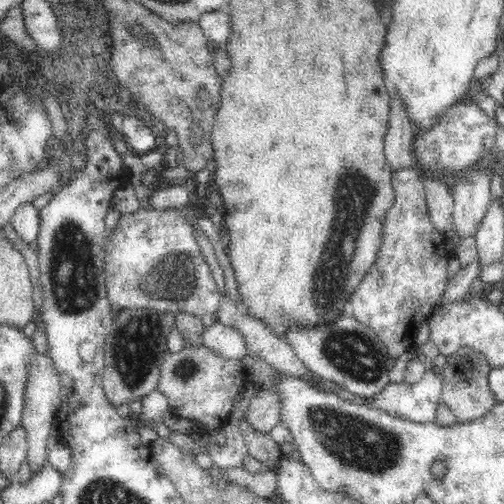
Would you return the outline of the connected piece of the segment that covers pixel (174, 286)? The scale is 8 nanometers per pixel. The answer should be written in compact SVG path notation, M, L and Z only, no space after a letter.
M142 205L138 212L122 215L109 235L105 244L105 253L104 276L107 295L111 304L114 304L114 310L151 308L174 315L187 312L194 316L212 314L216 317L220 308L221 294L216 289L212 270L196 243L194 227L186 218L183 208L153 210Z

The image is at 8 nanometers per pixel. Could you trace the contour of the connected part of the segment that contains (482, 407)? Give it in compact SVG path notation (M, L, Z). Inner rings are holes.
M460 347L454 354L447 357L446 364L441 370L441 397L443 404L452 410L456 423L468 423L482 418L498 404L489 387L488 377L491 369L487 358L470 347Z

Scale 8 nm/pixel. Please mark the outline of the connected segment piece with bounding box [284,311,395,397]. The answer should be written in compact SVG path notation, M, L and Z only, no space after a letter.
M348 311L342 312L333 323L328 323L327 325L313 327L292 325L285 332L284 337L286 342L293 346L296 356L301 358L301 361L314 375L334 382L334 384L346 388L352 394L358 394L361 397L372 396L390 383L388 372L390 372L390 368L392 368L395 360L388 355L386 345L382 342L382 339L370 327L362 324L362 322L354 318Z

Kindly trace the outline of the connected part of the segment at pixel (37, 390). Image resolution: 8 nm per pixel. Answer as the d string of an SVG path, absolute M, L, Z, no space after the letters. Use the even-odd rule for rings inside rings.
M38 352L32 354L30 364L28 364L28 380L26 380L26 390L24 392L25 406L21 426L26 431L26 441L28 441L27 461L30 464L31 475L36 475L42 471L47 462L47 455L52 445L50 431L52 426L57 425L57 413L61 408L61 378L59 377L52 359Z

